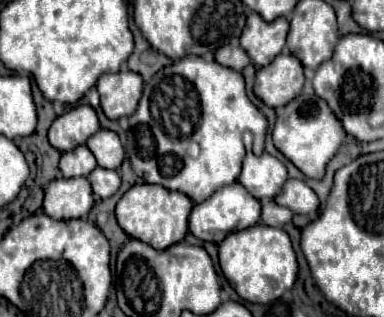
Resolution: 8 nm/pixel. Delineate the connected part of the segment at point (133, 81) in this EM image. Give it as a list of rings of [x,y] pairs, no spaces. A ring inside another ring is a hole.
[[[120,70],[116,74],[102,74],[98,84],[100,106],[110,120],[118,120],[122,116],[132,116],[138,100],[142,96],[142,78],[130,70]]]

